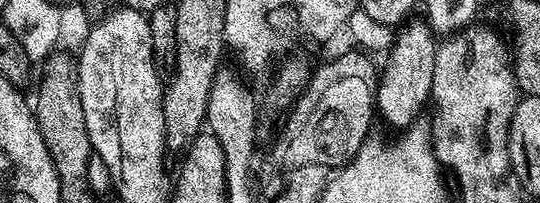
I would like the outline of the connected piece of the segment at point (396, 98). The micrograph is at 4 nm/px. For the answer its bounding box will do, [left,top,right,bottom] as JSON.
[375,23,438,127]

